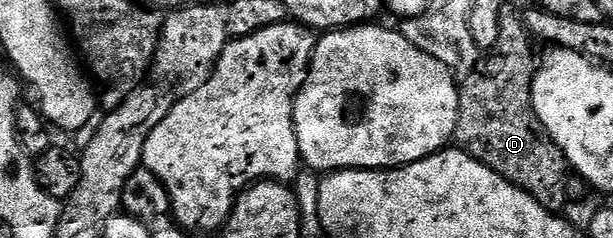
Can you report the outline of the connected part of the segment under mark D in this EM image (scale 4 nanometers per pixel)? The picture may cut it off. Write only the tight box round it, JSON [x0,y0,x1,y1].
[453,22,569,214]

